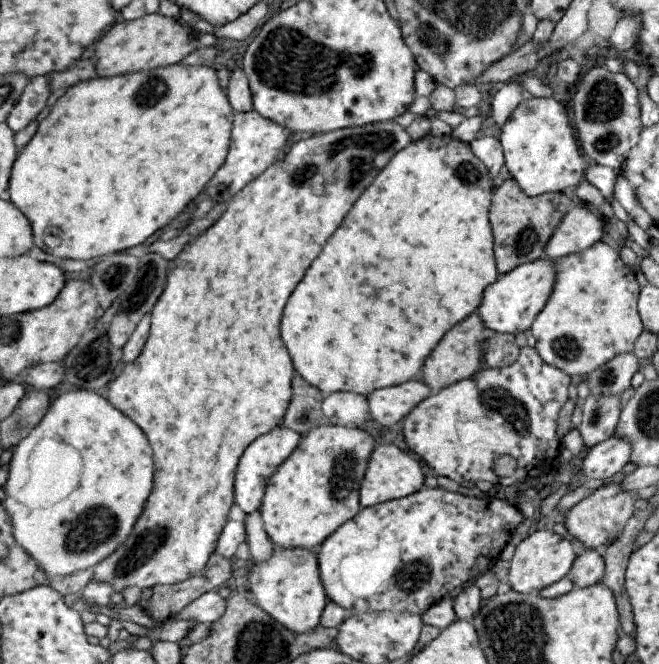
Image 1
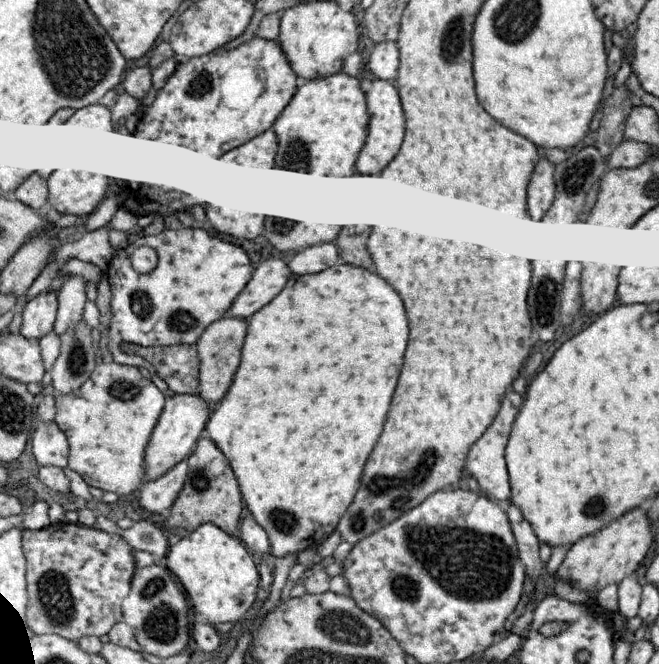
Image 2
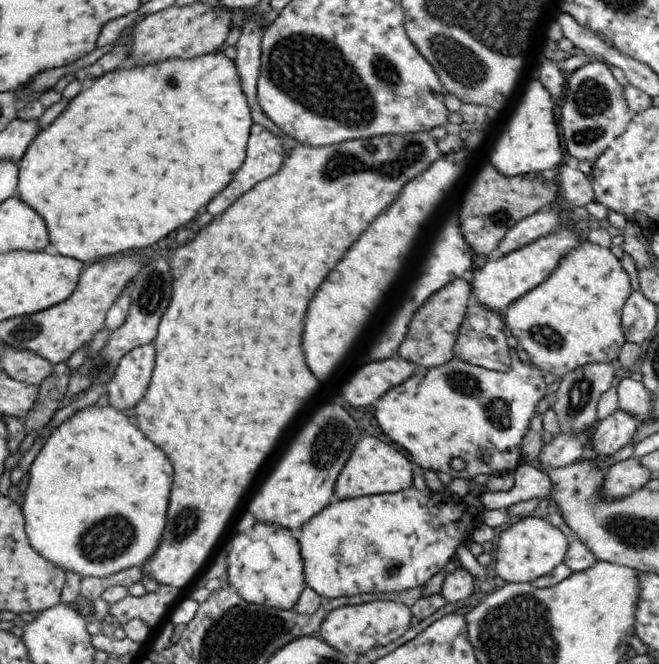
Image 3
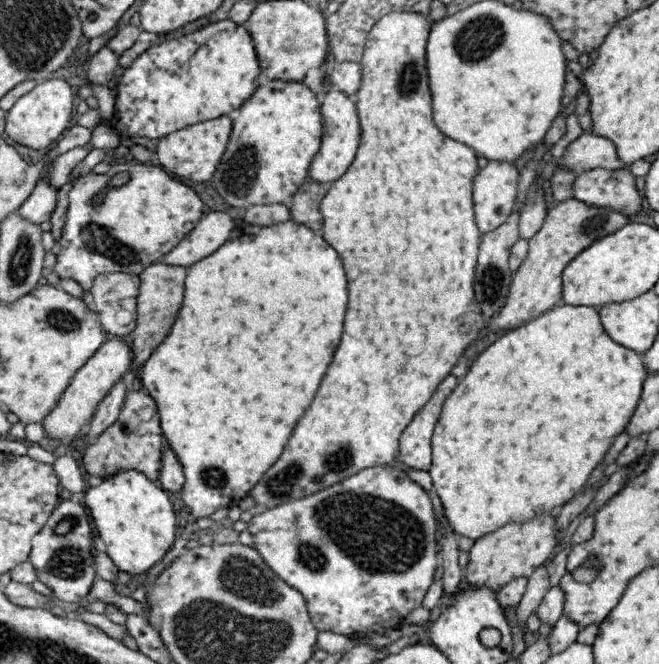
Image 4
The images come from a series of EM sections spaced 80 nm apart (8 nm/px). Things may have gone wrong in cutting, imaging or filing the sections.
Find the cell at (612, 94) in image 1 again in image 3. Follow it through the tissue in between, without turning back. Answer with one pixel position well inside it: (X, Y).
(595, 111)

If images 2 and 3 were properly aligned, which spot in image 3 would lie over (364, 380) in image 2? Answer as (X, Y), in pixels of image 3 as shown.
(374, 283)

